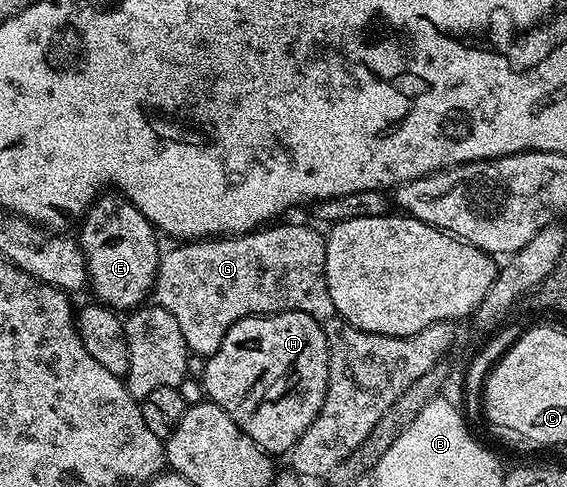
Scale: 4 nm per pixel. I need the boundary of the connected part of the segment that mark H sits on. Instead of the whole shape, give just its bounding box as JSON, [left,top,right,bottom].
[204,312,327,454]

